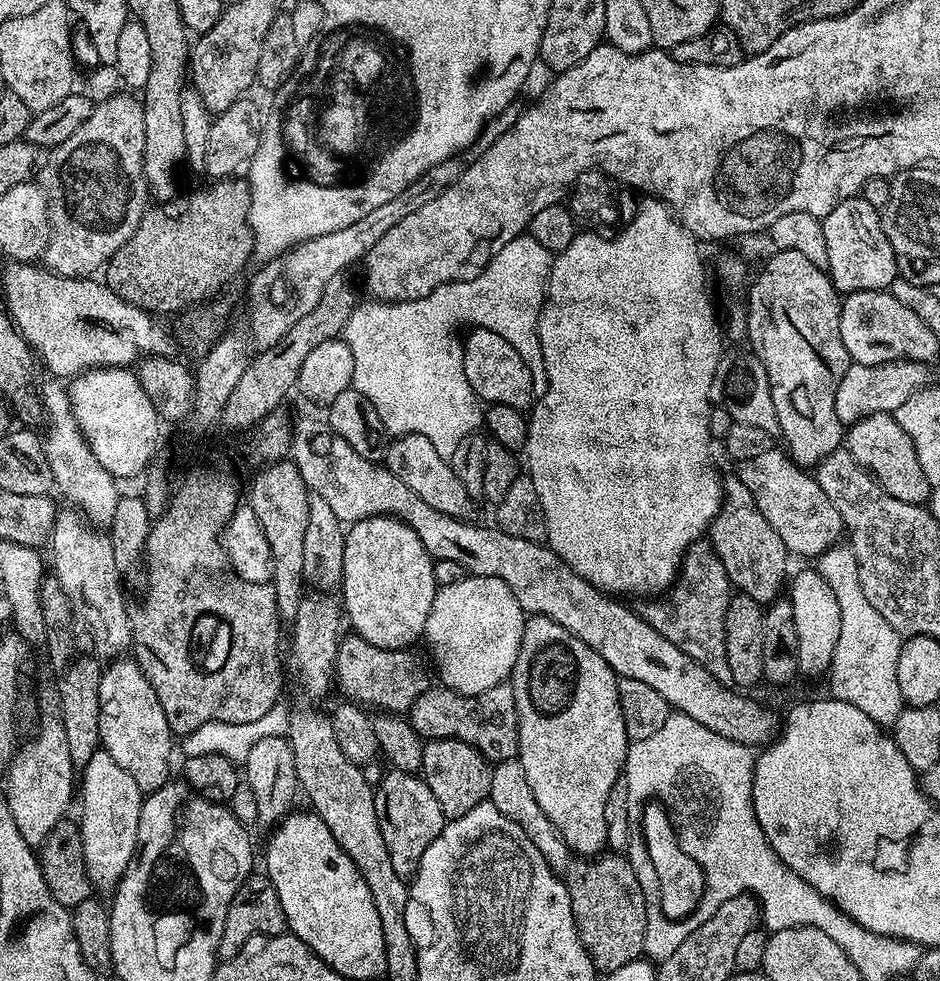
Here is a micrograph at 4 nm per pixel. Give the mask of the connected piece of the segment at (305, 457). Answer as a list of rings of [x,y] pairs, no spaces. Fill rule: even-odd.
[[[300,416],[295,417],[292,425],[292,447],[290,449],[290,459],[292,463],[298,466],[298,474],[302,474],[302,482],[308,487],[311,495],[323,498],[331,508],[334,514],[338,514],[338,518],[345,525],[351,526],[357,524],[359,520],[365,520],[371,516],[393,516],[396,520],[401,520],[406,526],[410,526],[410,530],[414,530],[414,534],[418,534],[418,538],[422,542],[422,546],[426,546],[429,556],[433,561],[445,560],[446,562],[462,562],[465,573],[474,576],[486,576],[493,581],[501,580],[506,587],[512,591],[512,596],[516,599],[516,604],[520,608],[525,608],[525,613],[534,616],[545,616],[554,622],[558,622],[560,626],[566,626],[566,630],[570,630],[570,634],[574,634],[578,638],[582,638],[582,642],[586,642],[586,646],[590,646],[590,650],[594,650],[598,654],[602,654],[602,658],[606,658],[606,662],[611,666],[613,672],[620,678],[634,678],[634,682],[646,682],[646,686],[652,687],[653,690],[658,690],[658,694],[662,694],[662,698],[666,698],[666,702],[671,706],[679,715],[689,716],[694,718],[694,722],[702,722],[702,726],[706,726],[706,730],[714,730],[714,734],[722,734],[722,738],[730,738],[734,742],[743,744],[745,746],[753,746],[752,744],[760,744],[759,746],[767,746],[776,739],[778,735],[778,720],[776,724],[776,716],[768,708],[763,708],[756,700],[751,700],[751,695],[745,694],[743,691],[737,690],[735,687],[718,682],[718,678],[714,678],[710,674],[710,670],[706,670],[698,662],[694,662],[694,658],[690,658],[686,654],[682,654],[682,650],[678,650],[678,646],[674,646],[674,642],[670,642],[670,638],[662,638],[662,634],[658,630],[654,630],[654,626],[650,626],[650,622],[646,622],[643,615],[639,611],[631,612],[624,604],[619,604],[619,599],[613,598],[609,593],[600,591],[595,588],[590,582],[586,582],[574,570],[570,570],[570,566],[566,566],[563,556],[559,551],[553,550],[551,547],[544,544],[535,544],[534,542],[526,542],[526,538],[514,538],[514,534],[506,534],[501,528],[489,526],[483,528],[480,524],[468,524],[472,522],[465,522],[457,516],[447,516],[438,510],[434,510],[430,506],[426,506],[426,502],[422,502],[422,498],[418,498],[418,494],[414,494],[414,490],[410,490],[410,486],[406,486],[406,482],[402,482],[402,478],[398,478],[392,473],[387,466],[383,463],[367,460],[362,458],[362,454],[358,454],[346,441],[338,435],[334,429],[329,426],[327,419],[316,416]]]

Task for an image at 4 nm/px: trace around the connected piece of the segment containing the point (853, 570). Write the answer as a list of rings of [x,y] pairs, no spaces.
[[[837,546],[826,549],[815,561],[814,567],[822,574],[822,578],[826,578],[830,590],[834,590],[838,598],[838,610],[842,614],[842,631],[838,633],[838,646],[834,650],[830,669],[831,695],[842,702],[850,702],[850,706],[858,706],[858,710],[874,718],[876,724],[891,726],[895,724],[901,710],[906,707],[902,690],[898,690],[898,654],[902,637],[894,630],[894,626],[890,626],[890,622],[886,622],[886,618],[882,618],[882,614],[878,614],[878,610],[874,610],[874,606],[870,606],[870,601],[862,590],[862,582],[858,582],[858,562],[854,558],[851,547]]]

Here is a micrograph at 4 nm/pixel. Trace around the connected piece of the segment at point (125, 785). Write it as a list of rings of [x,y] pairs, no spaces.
[[[97,750],[94,758],[86,762],[82,775],[78,780],[80,816],[78,823],[82,834],[82,854],[86,862],[86,874],[90,878],[93,889],[97,893],[115,893],[124,877],[124,872],[136,854],[138,842],[138,818],[140,807],[144,804],[144,796],[134,783],[134,778],[110,758],[110,754]]]

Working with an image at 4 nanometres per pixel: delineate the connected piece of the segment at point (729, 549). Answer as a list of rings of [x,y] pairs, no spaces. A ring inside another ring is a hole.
[[[739,475],[723,477],[720,509],[712,520],[710,539],[737,593],[767,606],[785,591],[790,553],[782,538],[778,538],[774,526],[762,518],[762,510],[758,510],[750,490],[742,486]]]

